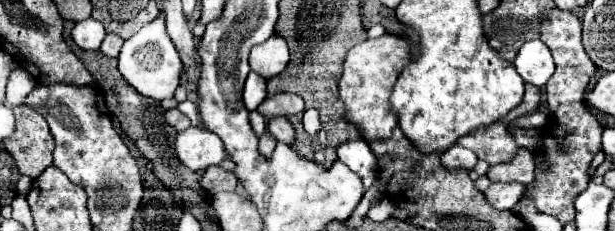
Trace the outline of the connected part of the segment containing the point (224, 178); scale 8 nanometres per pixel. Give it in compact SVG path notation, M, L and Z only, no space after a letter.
M211 166L205 170L203 178L201 178L201 188L207 190L209 194L217 194L217 192L233 192L237 188L237 178L233 172L223 170L221 166Z

